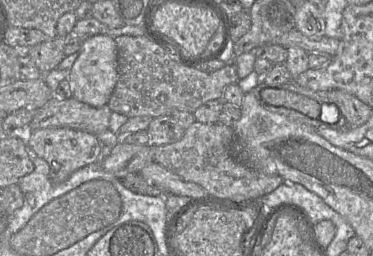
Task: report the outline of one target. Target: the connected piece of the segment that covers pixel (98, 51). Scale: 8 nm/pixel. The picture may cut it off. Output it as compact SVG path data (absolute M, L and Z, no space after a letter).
M104 34L90 36L78 53L79 55L68 77L72 96L76 100L95 108L107 105L117 83L117 47L115 39Z

